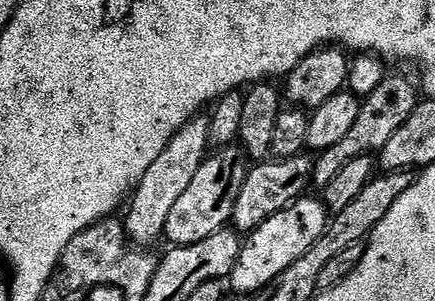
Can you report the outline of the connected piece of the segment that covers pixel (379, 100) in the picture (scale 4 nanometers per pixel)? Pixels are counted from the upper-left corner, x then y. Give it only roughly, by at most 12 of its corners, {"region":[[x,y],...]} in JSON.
{"region":[[389,74],[361,100],[355,126],[313,160],[324,190],[351,158],[377,154],[418,106],[419,88]]}

